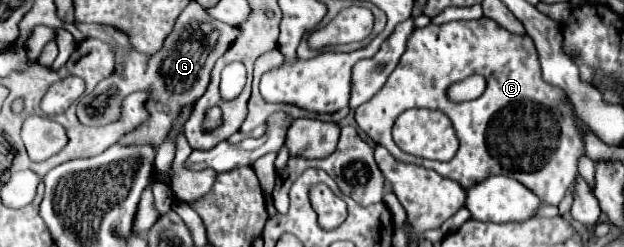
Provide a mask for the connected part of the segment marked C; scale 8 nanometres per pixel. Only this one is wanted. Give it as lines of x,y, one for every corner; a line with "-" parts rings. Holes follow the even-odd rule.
489,18
449,22
441,26
429,24
425,28
417,28
411,40
407,42
407,52
401,56
397,68
393,70
385,86
379,90
375,98
371,98
367,104
355,110
355,120
369,138
373,138
377,144
383,144
399,162
411,162
423,168
431,168
441,176
459,182
463,188
471,188
493,174
503,174
519,180
523,186
535,192
545,204
555,204
555,206
563,200
565,190
577,178
577,164
579,158
585,154
583,132
575,118
569,96
565,94
565,90
543,82
539,64
535,60
533,40
527,34
519,36
507,32
505,28
501,28
-
473,74
485,76
487,90
471,102
461,102
461,104
449,102
445,98
445,90
451,86
451,82
459,82
-
403,108
433,108
447,114
459,136
459,150
455,158
449,162
433,162
401,152
391,138
391,128
395,118
403,112

